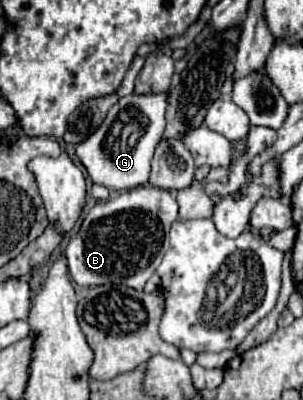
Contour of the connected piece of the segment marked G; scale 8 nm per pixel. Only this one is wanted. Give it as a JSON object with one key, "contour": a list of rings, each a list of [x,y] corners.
{"contour":[[[149,92],[123,96],[109,108],[107,118],[99,126],[99,130],[85,142],[77,144],[77,158],[83,162],[95,184],[103,184],[111,190],[127,190],[149,180],[151,156],[165,130],[167,104],[167,92]]]}

